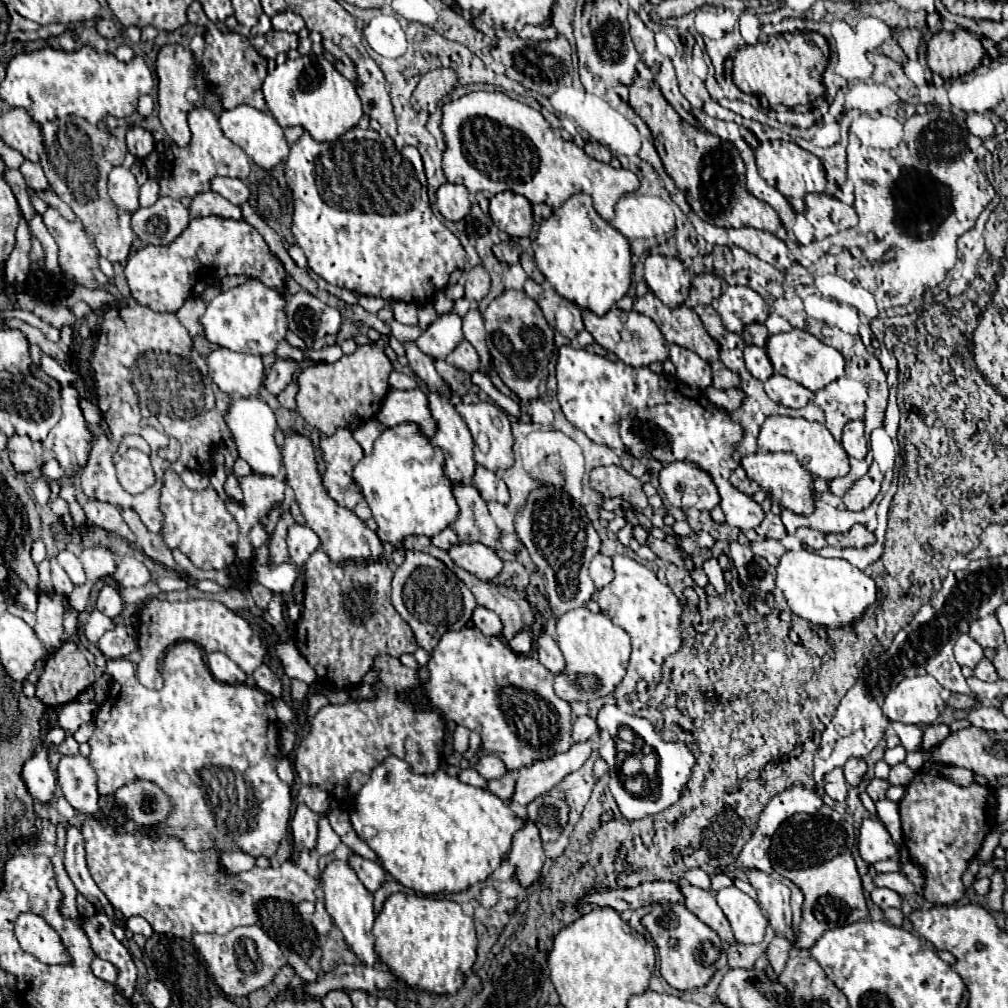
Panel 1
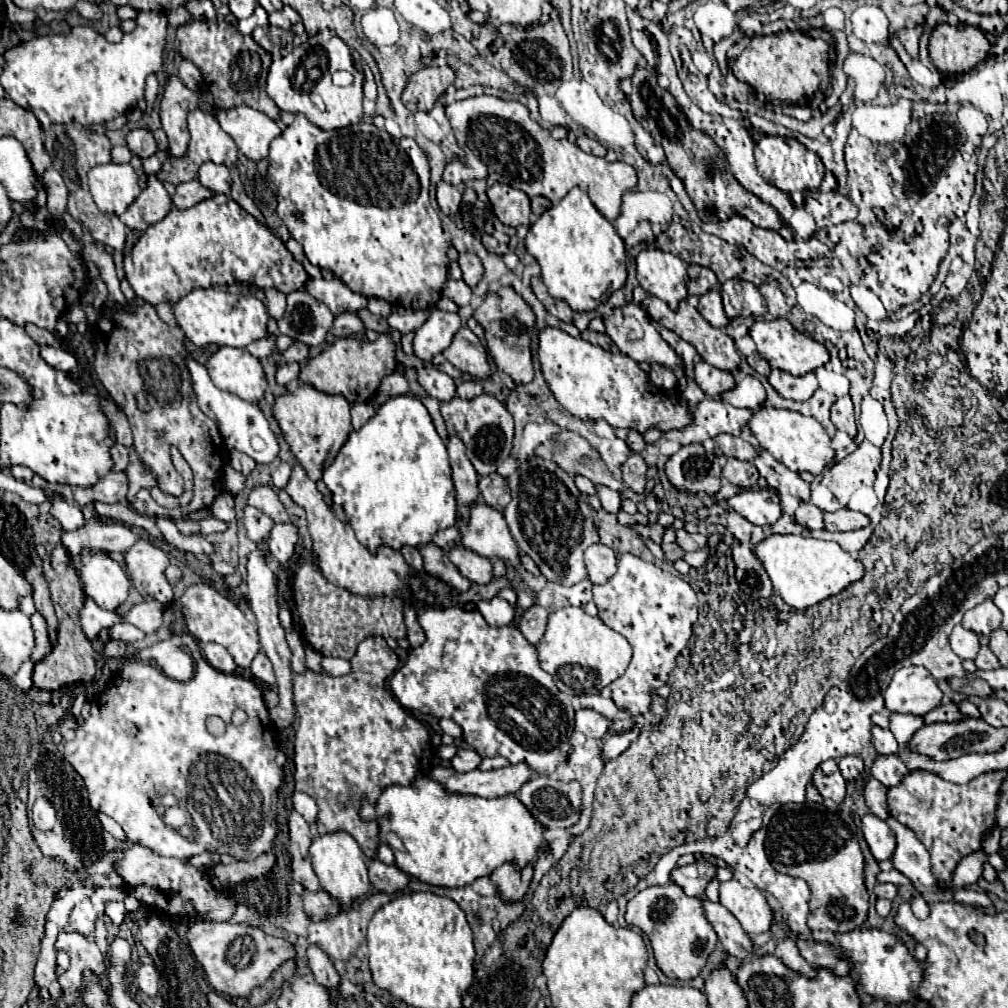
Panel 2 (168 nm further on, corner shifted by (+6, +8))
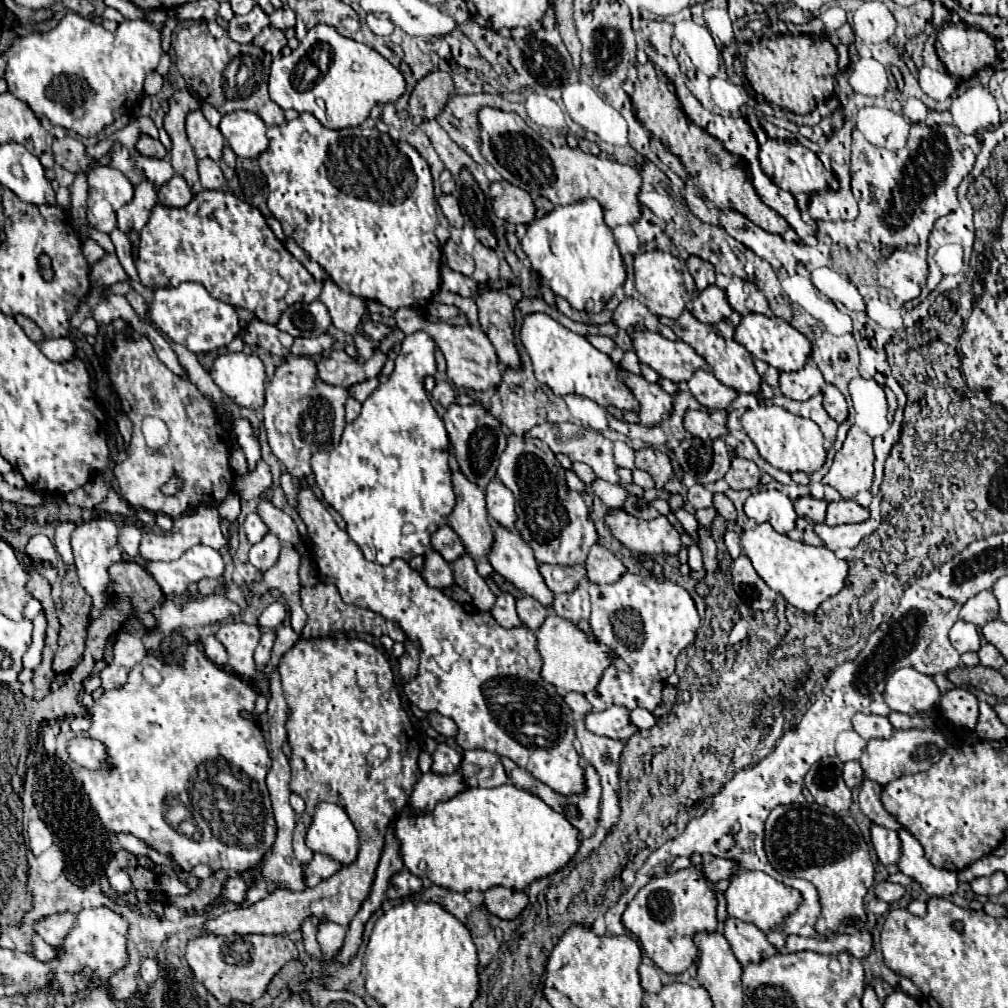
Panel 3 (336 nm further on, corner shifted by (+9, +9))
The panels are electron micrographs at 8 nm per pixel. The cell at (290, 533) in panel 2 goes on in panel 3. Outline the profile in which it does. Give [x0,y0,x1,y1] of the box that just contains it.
[250,532,282,572]

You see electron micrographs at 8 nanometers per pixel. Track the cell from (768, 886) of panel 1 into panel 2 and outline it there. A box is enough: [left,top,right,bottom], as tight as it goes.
[835,927,925,1007]

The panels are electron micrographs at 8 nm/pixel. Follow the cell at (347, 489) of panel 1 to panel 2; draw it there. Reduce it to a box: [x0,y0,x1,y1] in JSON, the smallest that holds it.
[273,381,353,481]

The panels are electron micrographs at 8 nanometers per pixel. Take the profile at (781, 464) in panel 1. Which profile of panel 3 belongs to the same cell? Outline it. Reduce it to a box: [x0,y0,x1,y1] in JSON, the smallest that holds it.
[684,410,728,440]

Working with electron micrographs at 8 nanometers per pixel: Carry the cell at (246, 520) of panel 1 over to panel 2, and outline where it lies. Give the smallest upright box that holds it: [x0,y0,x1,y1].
[249,487,289,523]

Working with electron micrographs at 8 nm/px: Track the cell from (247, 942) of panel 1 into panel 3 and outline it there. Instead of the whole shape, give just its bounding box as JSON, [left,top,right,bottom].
[186,934,298,1004]

